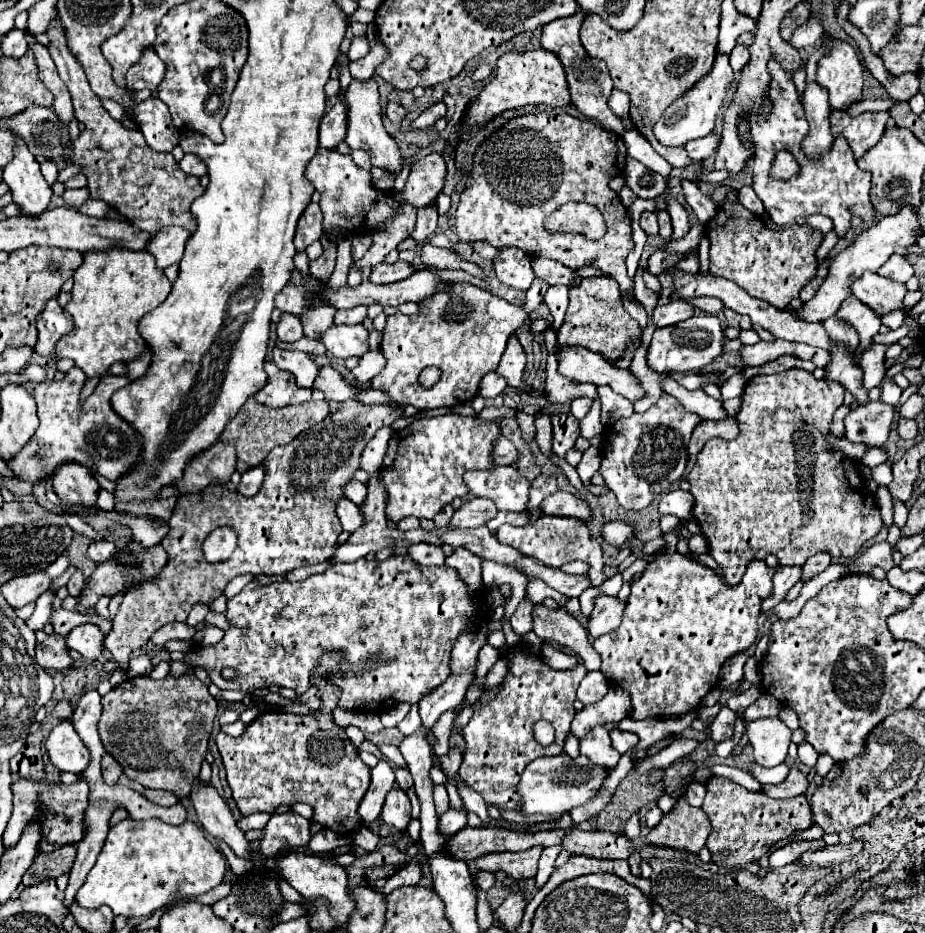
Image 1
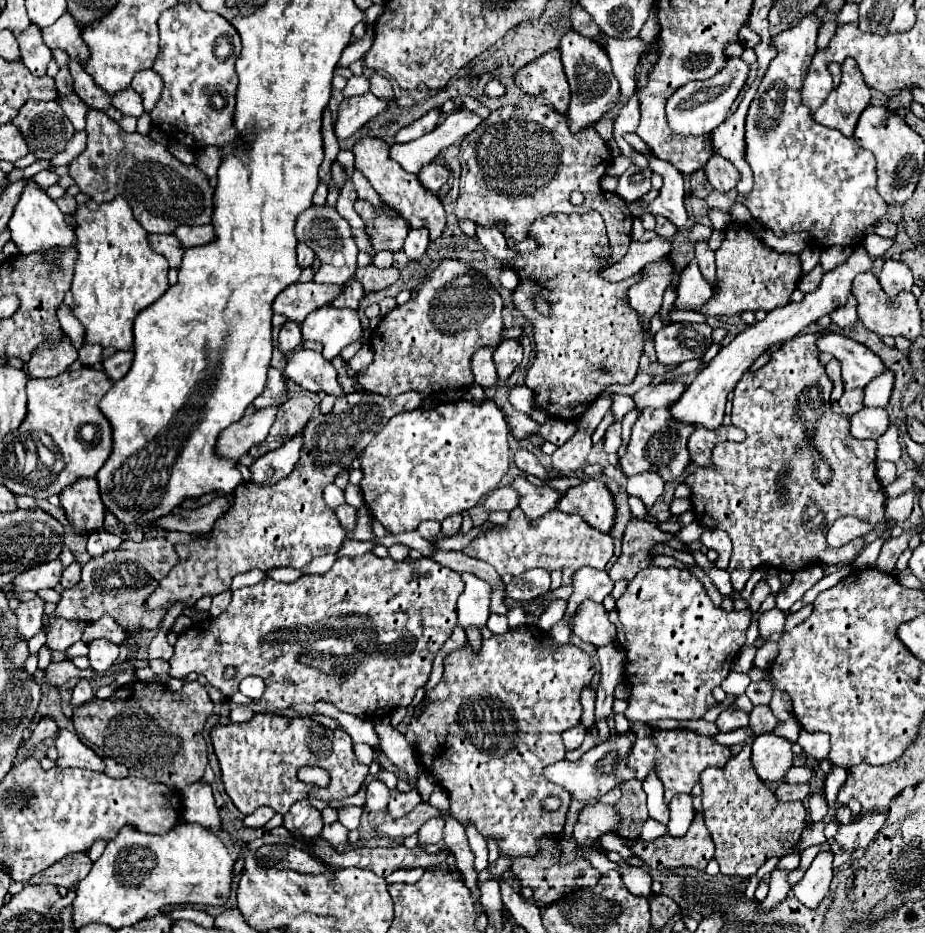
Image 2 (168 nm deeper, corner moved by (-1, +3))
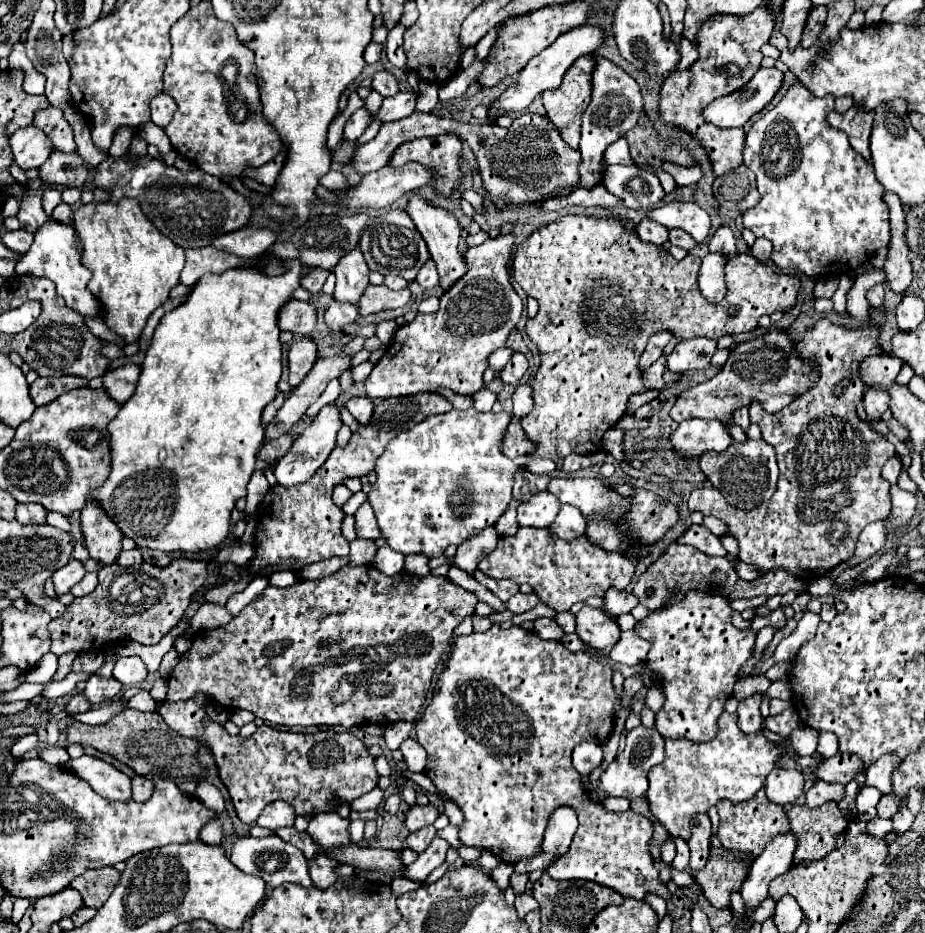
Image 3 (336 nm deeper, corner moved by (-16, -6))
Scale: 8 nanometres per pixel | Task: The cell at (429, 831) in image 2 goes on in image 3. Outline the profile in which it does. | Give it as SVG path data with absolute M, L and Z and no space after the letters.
M434 838L430 848L424 850L418 860L414 864L408 866L408 878L410 880L416 880L416 882L424 882L440 864L444 864L444 858L446 858L446 852L448 852L450 844L442 838Z

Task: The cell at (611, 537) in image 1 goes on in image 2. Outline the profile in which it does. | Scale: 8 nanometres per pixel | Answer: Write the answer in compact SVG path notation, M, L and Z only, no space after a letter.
M631 519L629 527L625 529L625 537L623 537L623 553L608 572L611 579L614 582L627 581L629 583L641 569L651 565L651 559L655 555L651 553L651 549L657 543L669 545L675 551L687 551L685 543L677 539L675 535L659 531L649 521Z

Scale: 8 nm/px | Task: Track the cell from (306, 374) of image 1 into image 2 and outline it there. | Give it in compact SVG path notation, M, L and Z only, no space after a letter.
M299 349L287 359L285 375L299 383L305 391L311 393L329 393L335 397L343 395L343 389L337 383L335 367L323 359L321 353Z

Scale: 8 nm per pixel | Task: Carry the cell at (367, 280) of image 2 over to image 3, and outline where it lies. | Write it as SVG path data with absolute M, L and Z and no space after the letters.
M380 284L380 286L370 286L368 292L364 292L364 300L360 300L358 308L360 314L374 314L374 312L382 312L382 310L394 310L404 306L410 300L410 290L390 290L388 286Z

